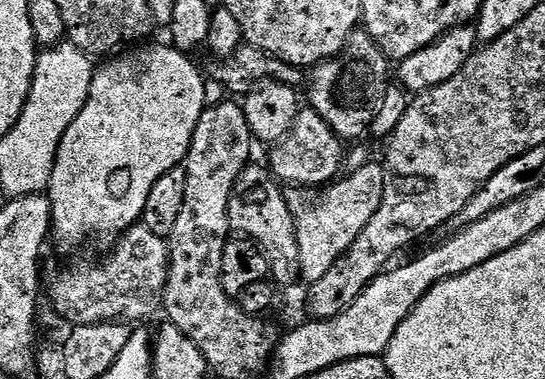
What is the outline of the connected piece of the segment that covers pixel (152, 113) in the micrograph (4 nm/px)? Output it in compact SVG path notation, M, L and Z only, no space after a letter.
M167 43L150 45L124 52L95 69L85 107L81 107L57 147L51 184L45 193L51 199L53 245L55 241L63 253L83 248L110 250L127 230L140 224L153 183L165 171L184 164L193 131L209 104L207 89L188 54Z

